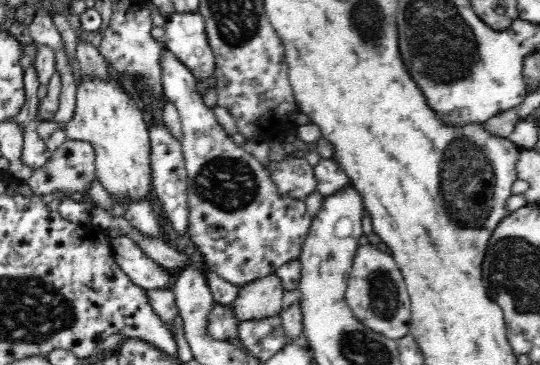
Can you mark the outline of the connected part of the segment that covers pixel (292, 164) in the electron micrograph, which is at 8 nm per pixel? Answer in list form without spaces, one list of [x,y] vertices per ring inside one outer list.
[[[288,154],[278,162],[271,162],[265,169],[269,171],[271,181],[275,183],[279,197],[304,202],[307,196],[317,191],[318,182],[314,169],[305,157],[293,158]]]

